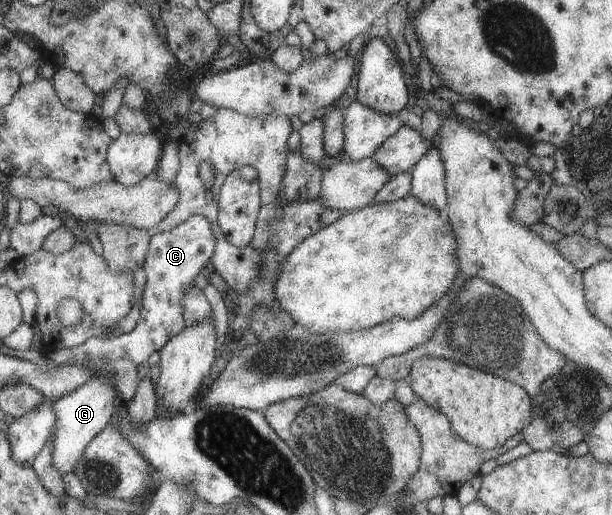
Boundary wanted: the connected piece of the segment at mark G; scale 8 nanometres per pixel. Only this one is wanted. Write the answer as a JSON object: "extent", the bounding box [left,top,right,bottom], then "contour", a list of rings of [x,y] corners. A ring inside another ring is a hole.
{"extent":[51,376,115,474],"contour":[[[93,376],[85,385],[77,388],[73,393],[64,395],[61,399],[51,402],[55,411],[55,437],[53,437],[53,455],[51,455],[51,465],[60,474],[73,472],[83,449],[94,436],[97,436],[107,424],[110,423],[111,413],[115,409],[115,385],[113,379]]]}

